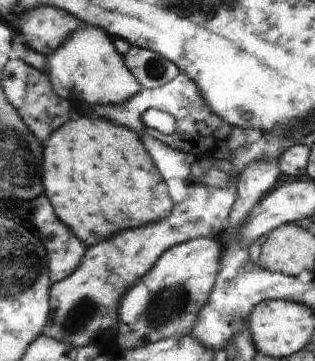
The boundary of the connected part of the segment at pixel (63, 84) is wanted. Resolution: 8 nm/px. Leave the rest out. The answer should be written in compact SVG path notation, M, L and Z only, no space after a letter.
M82 23L80 29L74 33L64 45L60 46L47 56L47 69L44 70L52 83L53 90L62 99L69 100L73 104L84 101L88 105L118 105L128 101L143 87L126 67L125 59L115 50L113 38L102 28Z

